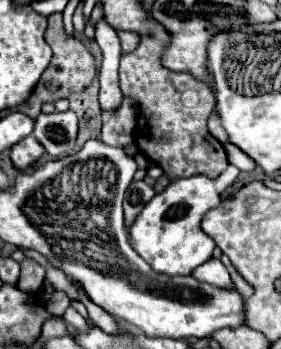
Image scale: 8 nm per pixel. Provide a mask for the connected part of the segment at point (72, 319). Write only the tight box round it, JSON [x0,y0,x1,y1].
[63,307,85,331]

